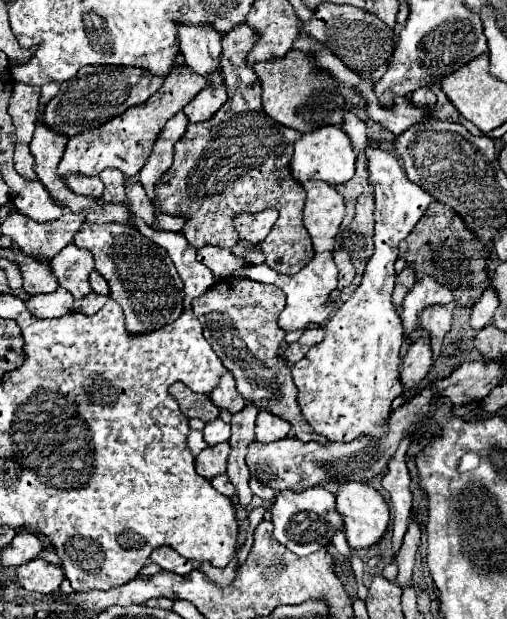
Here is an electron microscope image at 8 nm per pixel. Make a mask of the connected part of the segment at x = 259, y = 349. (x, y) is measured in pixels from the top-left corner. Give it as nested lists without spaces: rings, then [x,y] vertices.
[[[226,277],[214,283],[204,295],[196,297],[192,301],[192,311],[204,329],[204,337],[210,341],[224,367],[234,375],[236,389],[246,401],[258,403],[260,407],[288,421],[296,431],[296,439],[328,445],[328,439],[316,435],[304,421],[296,403],[298,391],[294,381],[290,379],[290,367],[278,355],[278,349],[288,333],[278,325],[284,301],[284,293],[276,285],[264,285],[240,277]]]

